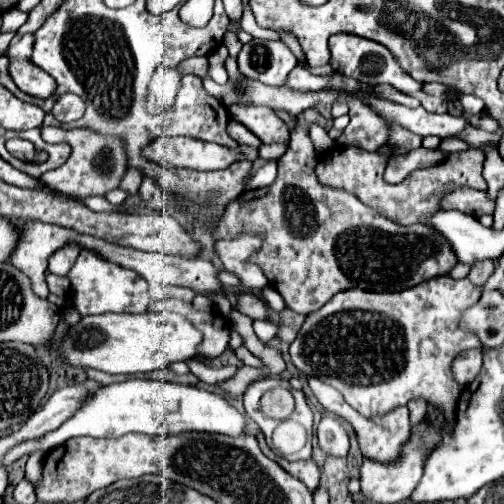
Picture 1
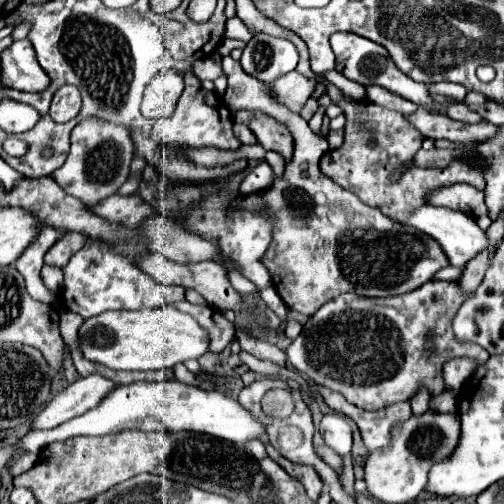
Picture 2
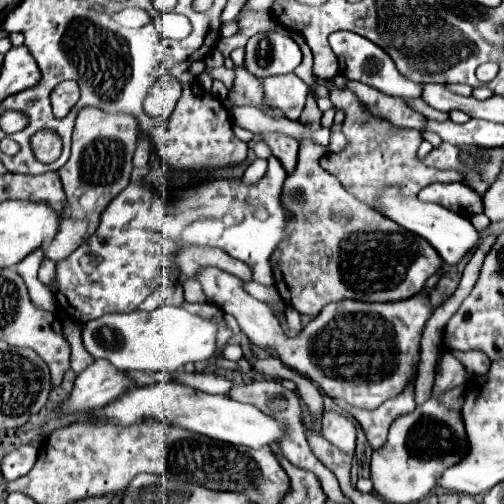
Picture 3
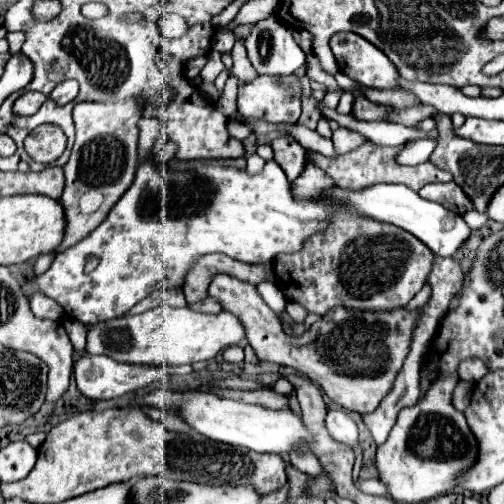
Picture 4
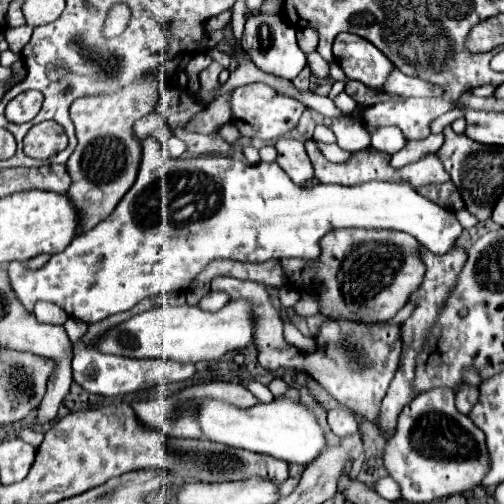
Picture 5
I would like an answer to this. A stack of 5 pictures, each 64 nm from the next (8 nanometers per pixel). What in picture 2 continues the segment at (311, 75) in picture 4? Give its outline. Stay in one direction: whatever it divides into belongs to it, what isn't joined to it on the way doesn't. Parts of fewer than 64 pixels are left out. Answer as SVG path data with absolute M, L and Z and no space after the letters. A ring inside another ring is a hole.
M344 100L338 102L340 108L344 108L344 114L348 118L346 132L344 132L344 144L338 150L328 150L320 160L320 170L324 176L340 184L342 188L354 192L364 204L380 208L386 216L390 216L396 222L404 222L404 216L412 212L412 208L420 208L426 204L426 196L434 192L436 188L452 186L458 182L466 184L480 184L480 190L484 190L483 172L472 165L471 153L463 154L452 160L448 168L424 168L424 170L410 170L400 182L390 182L390 172L398 168L398 164L404 164L412 160L416 150L422 146L422 134L408 124L408 120L396 112L388 110L370 102L358 102L358 100ZM370 136L376 140L376 146L368 146Z

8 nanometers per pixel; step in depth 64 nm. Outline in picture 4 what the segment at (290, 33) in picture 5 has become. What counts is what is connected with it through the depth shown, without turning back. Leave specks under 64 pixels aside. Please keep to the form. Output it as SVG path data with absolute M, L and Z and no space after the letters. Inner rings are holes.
M276 16L260 20L244 42L248 58L258 74L294 74L306 60L306 54L292 38L292 28L278 22Z

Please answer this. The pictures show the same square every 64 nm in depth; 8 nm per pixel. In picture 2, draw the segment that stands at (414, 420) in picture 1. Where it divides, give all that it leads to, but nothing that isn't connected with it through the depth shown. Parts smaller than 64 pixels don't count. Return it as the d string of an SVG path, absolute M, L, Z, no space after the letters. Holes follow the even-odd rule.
M420 390L412 400L410 400L410 406L412 406L412 414L424 414L428 410L428 402L430 402L430 394L426 390Z

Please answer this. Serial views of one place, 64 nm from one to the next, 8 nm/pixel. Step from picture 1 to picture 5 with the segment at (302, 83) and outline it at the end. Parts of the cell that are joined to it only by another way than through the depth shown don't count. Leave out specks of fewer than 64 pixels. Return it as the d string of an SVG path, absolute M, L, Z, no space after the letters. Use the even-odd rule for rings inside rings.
M254 82L254 84L246 84L246 86L236 88L232 92L230 106L232 106L234 122L238 124L238 130L242 132L242 136L262 138L262 140L278 140L280 136L290 134L296 128L304 108L306 108L300 100L278 94L272 86L268 86L264 82Z

